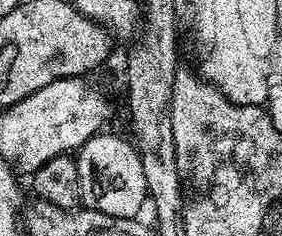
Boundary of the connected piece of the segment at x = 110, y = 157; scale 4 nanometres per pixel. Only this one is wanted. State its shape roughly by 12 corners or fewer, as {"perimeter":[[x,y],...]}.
{"perimeter":[[99,131],[77,150],[95,208],[137,218],[148,192],[125,136]]}

